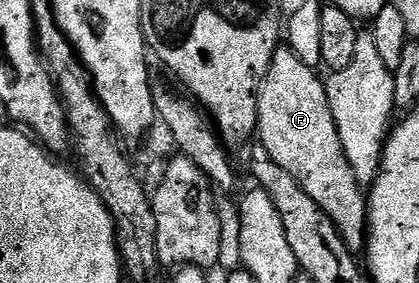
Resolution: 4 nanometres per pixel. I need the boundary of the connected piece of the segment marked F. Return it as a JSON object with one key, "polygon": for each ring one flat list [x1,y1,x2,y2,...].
{"polygon":[[290,47,276,49,267,76,263,78,259,87,259,128,257,141,265,147,265,151,271,156,279,167,285,167,297,183,333,219,341,239,352,251,359,251,366,246,367,230,369,228,369,201,364,190,357,183,353,175,353,167,349,167,349,159,345,159,345,151,341,147,341,135,337,135,337,123,333,123,333,111,329,111,329,99,327,98,327,86,324,78,318,77,312,66,301,63,297,55]]}

